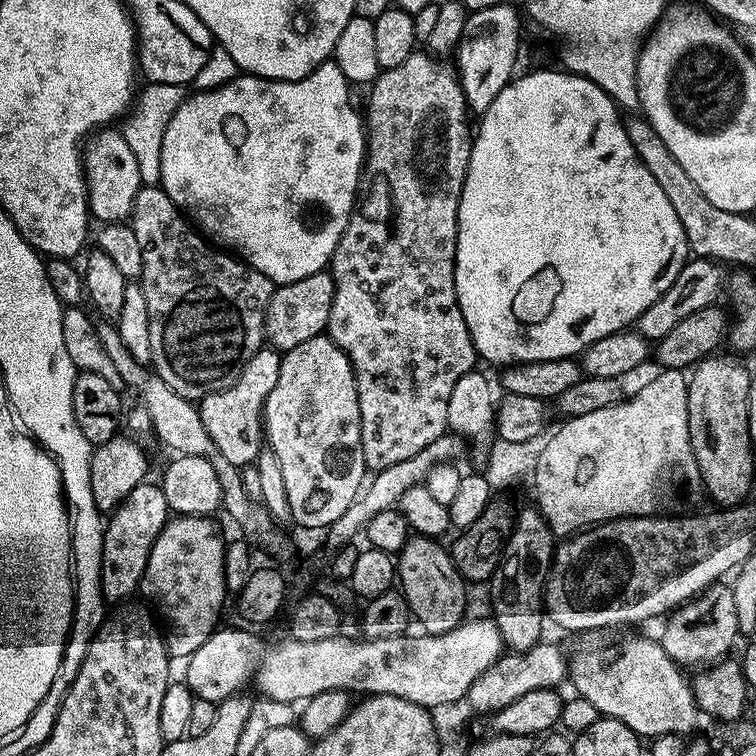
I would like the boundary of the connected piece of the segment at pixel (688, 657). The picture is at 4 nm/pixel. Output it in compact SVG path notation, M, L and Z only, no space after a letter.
M724 582L711 584L703 592L692 597L687 604L680 605L667 617L668 625L659 642L670 654L675 664L685 669L700 670L705 666L715 666L729 655L732 643L738 639L738 615L734 608L734 594L731 587Z

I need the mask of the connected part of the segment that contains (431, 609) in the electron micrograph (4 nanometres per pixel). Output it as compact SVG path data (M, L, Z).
M413 535L398 553L398 588L403 592L408 608L412 612L415 623L421 624L423 631L430 636L446 634L454 630L465 619L464 607L468 604L468 596L464 593L466 581L452 561L452 553L447 547L444 548L431 536Z

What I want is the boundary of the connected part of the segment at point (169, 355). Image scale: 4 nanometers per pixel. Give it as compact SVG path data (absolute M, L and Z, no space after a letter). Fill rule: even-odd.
M159 186L141 187L134 198L130 223L134 234L138 234L138 246L142 246L139 283L146 294L146 310L150 310L150 364L156 375L193 402L235 384L246 362L265 347L264 315L274 291L272 281L209 243Z

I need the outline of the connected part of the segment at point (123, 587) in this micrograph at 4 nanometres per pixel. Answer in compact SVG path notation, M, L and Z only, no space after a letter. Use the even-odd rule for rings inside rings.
M156 482L134 486L134 490L130 490L130 494L126 494L124 501L107 517L102 546L102 594L109 605L119 605L132 598L127 596L137 595L150 550L169 519L166 494Z

